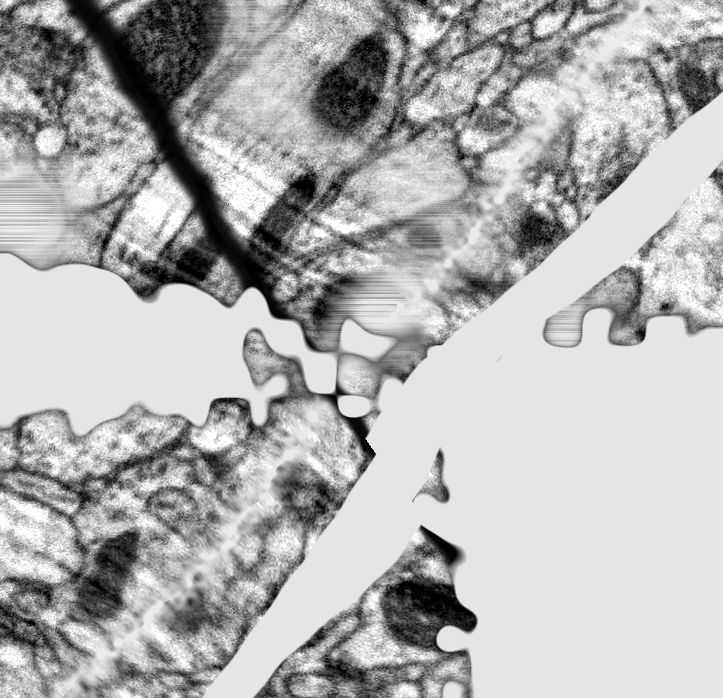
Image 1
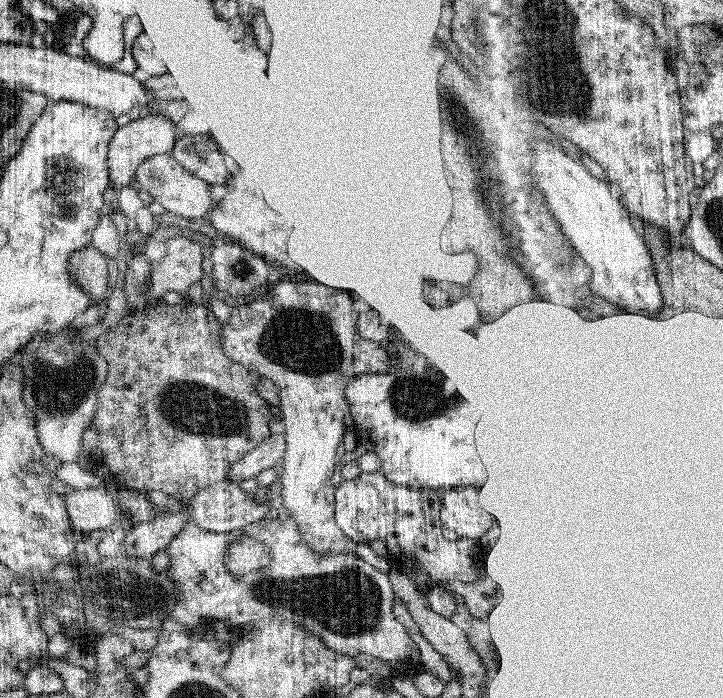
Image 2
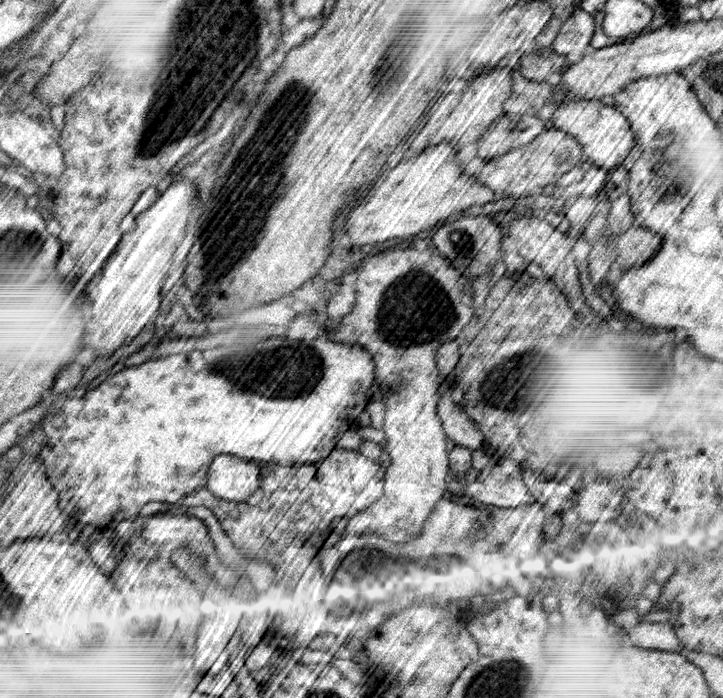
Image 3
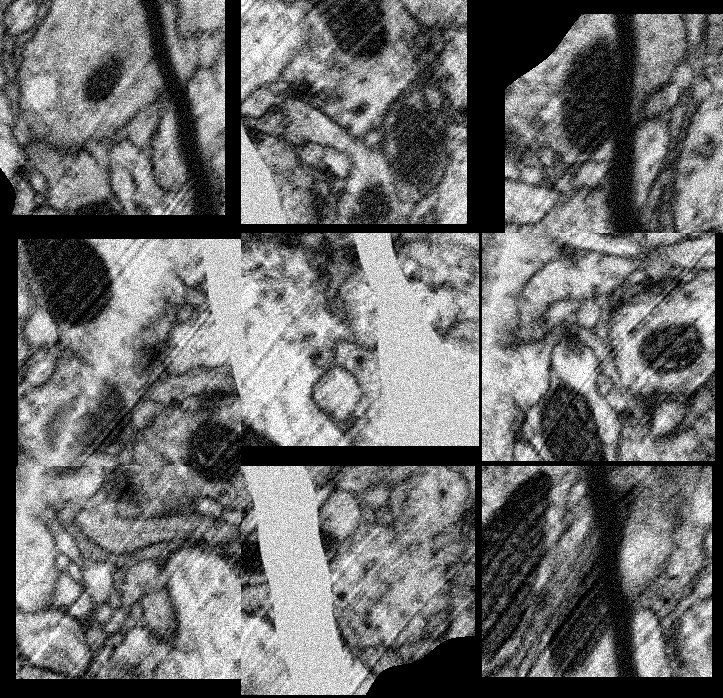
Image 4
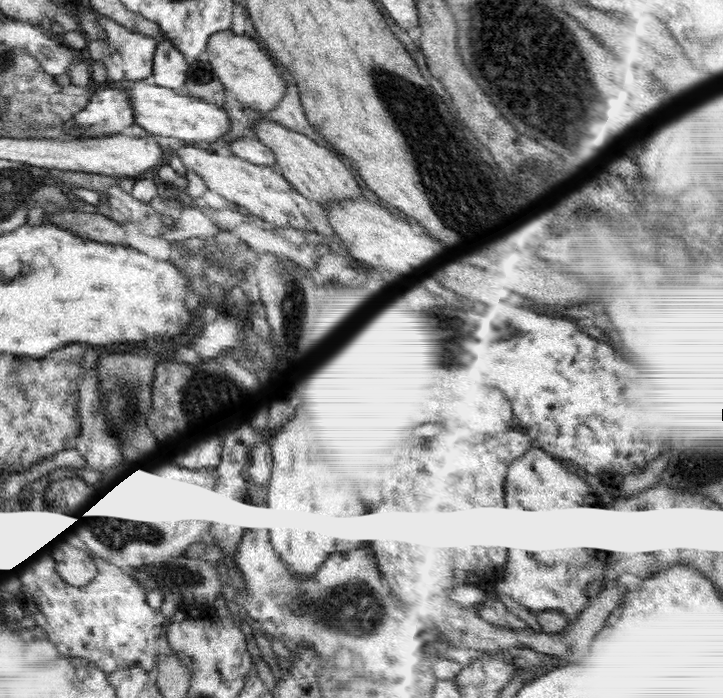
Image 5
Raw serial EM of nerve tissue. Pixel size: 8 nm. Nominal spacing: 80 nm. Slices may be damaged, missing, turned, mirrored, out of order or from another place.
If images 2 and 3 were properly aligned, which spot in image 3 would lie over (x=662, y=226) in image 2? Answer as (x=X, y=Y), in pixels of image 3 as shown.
(x=86, y=249)

